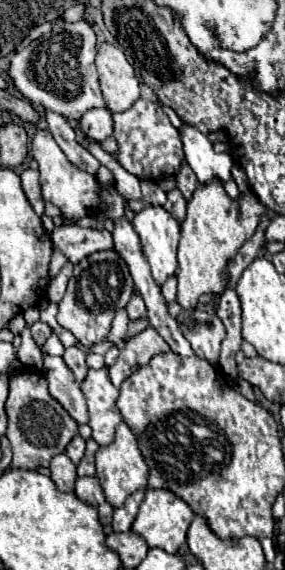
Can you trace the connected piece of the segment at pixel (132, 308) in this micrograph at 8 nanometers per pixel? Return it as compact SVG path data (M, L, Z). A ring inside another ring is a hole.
M136 294L136 296L134 296L130 302L128 302L126 310L128 310L130 320L136 320L136 318L140 318L140 316L146 316L146 306L144 306L142 296L138 296L138 294Z

